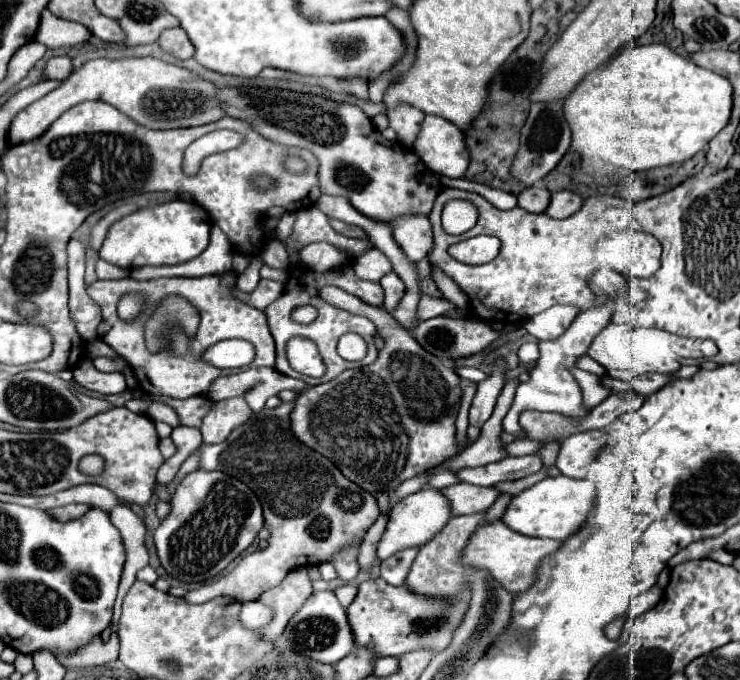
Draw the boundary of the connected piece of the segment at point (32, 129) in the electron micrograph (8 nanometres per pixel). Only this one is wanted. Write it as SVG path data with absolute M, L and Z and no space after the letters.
M125 57L125 59L91 59L61 81L57 89L27 105L15 115L9 125L9 141L13 145L27 143L41 137L49 125L59 119L67 109L77 103L101 99L111 103L121 113L149 129L173 129L173 127L195 127L219 121L225 117L221 101L217 99L217 87L213 81L183 69L173 63L165 63L155 57Z

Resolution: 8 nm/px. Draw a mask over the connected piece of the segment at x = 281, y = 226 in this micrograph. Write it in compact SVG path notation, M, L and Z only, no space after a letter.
M286 212L279 220L276 228L277 236L280 241L286 240L292 233L296 219L296 212Z

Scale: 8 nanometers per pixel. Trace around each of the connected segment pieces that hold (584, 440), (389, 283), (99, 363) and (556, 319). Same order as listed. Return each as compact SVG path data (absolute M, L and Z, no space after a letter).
M599 429L569 435L567 439L561 441L557 467L561 469L563 475L583 479L587 473L587 465L599 455L603 447L605 447L605 433Z
M387 273L387 277L383 277L379 283L381 283L381 287L385 289L385 303L383 303L383 307L385 307L387 311L393 311L395 305L397 305L397 303L401 301L401 297L403 297L405 285L403 285L403 281L397 277L397 273Z
M120 356L117 359L97 357L96 359L92 360L92 362L93 365L95 365L95 369L101 372L122 372L123 369L128 366L127 362Z
M555 305L523 323L523 327L539 341L551 341L561 337L577 317L577 309L571 305Z

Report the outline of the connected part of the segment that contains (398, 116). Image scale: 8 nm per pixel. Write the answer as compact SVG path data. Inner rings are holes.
M401 105L401 107L389 109L387 117L389 117L389 127L397 133L397 139L403 145L413 147L413 143L419 135L421 123L425 119L425 113L421 113L419 109L413 109L409 105Z

